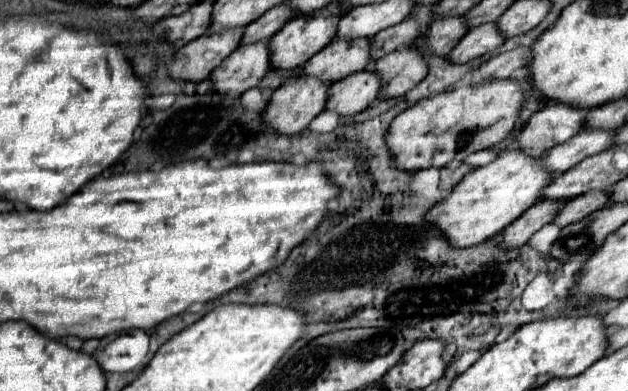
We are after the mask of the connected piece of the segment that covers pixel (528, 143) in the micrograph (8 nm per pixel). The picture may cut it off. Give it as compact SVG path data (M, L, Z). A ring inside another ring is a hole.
M547 102L535 112L515 138L517 148L527 150L533 158L541 158L543 152L555 144L567 142L571 136L581 132L587 110L579 110L559 102Z

